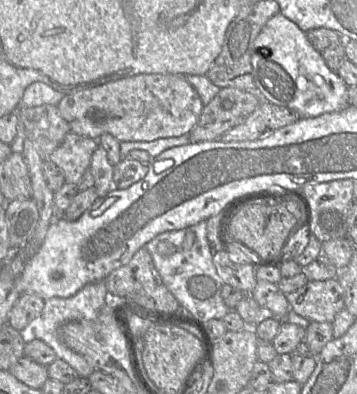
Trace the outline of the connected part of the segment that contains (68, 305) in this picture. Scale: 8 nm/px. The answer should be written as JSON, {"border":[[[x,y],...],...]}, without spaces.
{"border":[[[105,281],[89,283],[75,295],[68,298],[52,297],[44,300],[42,313],[32,320],[22,331],[19,331],[25,343],[34,339],[41,340],[49,345],[56,353],[57,359],[68,363],[79,375],[87,378],[95,369],[80,354],[63,345],[57,337],[57,328],[66,322],[74,320],[94,320],[102,307],[106,304],[107,289]]]}

